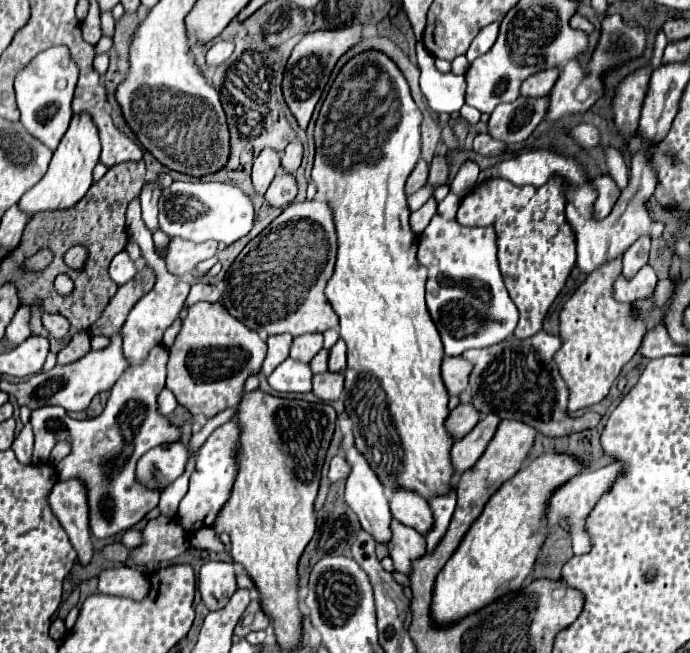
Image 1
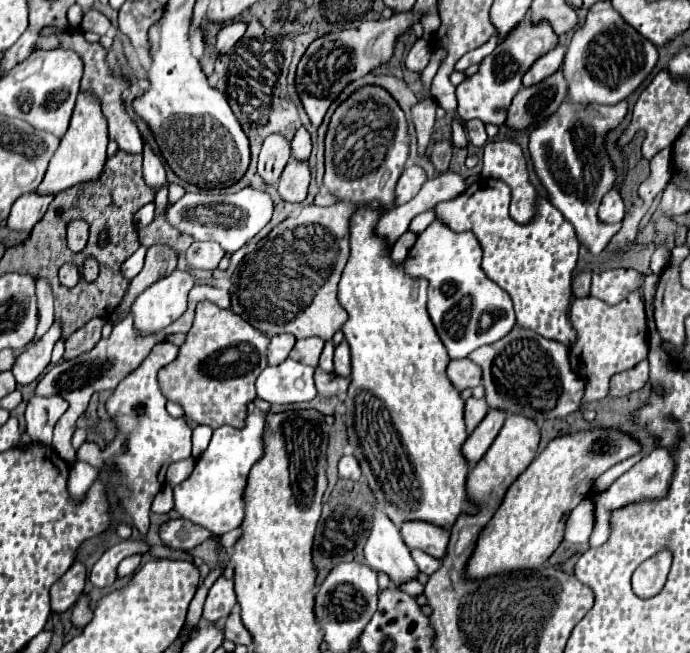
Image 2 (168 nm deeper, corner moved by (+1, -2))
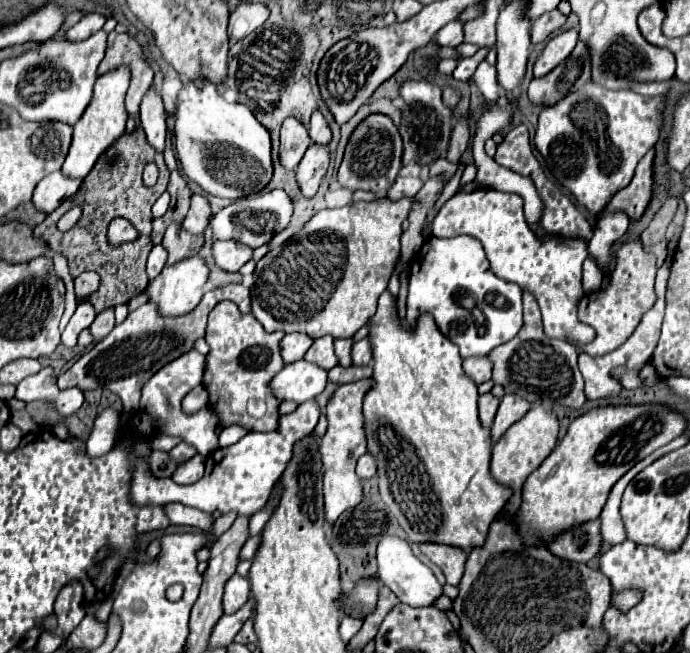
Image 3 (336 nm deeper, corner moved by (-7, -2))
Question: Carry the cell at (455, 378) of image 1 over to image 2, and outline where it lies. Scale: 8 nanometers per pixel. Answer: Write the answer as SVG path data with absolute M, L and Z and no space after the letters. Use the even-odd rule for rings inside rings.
M462 358L462 360L450 360L448 370L446 370L452 386L456 390L464 390L464 388L474 388L480 384L482 380L482 370L480 366L476 366L472 360Z

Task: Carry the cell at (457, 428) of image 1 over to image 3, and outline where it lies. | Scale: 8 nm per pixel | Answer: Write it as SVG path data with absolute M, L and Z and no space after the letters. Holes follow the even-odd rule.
M482 394L480 400L478 400L478 410L480 410L480 422L484 428L490 428L492 422L494 422L494 416L496 416L496 410L498 410L498 404L500 400L494 396L494 394Z

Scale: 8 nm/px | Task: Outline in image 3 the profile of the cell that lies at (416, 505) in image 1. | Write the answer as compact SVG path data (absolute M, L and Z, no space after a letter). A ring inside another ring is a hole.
M420 544L420 550L444 572L446 582L450 586L460 584L460 578L464 574L464 564L468 560L468 554L464 554L464 550L442 544Z

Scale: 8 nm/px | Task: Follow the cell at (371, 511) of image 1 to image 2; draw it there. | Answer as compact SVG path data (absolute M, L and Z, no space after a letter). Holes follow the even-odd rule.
M376 502L372 504L372 528L364 546L364 556L366 564L376 572L386 572L394 586L414 580L418 574L418 566L414 564L398 526L384 516Z

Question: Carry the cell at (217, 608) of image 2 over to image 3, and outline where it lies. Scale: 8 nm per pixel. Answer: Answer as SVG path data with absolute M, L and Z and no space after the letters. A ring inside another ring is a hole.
M234 574L226 582L226 590L224 590L224 614L234 614L238 608L242 608L246 604L248 596L250 596L248 578L242 578L240 574Z

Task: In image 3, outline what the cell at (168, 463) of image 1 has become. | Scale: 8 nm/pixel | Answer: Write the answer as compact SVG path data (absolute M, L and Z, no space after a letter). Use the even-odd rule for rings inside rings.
M194 456L188 462L182 462L180 468L174 472L172 480L176 484L194 484L204 476L204 456Z

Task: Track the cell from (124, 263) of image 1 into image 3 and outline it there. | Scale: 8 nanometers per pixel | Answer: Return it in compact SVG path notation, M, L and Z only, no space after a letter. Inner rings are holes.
M154 246L152 252L150 252L150 256L148 256L148 266L146 266L150 280L156 278L162 272L162 268L166 266L166 260L168 260L166 248L164 246Z

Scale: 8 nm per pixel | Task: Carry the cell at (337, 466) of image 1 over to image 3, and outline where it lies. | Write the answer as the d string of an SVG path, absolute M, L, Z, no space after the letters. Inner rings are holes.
M364 454L358 458L358 466L356 466L356 472L360 478L372 478L376 474L376 462L372 460L370 454Z

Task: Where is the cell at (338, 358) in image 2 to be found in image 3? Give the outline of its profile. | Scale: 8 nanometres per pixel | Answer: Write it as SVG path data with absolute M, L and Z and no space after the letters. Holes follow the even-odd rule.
M368 338L360 340L354 344L352 348L352 360L356 366L364 366L364 364L370 364L372 362L372 348L368 344Z

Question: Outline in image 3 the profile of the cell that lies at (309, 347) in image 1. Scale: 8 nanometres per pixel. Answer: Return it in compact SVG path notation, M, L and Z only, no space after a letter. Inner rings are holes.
M324 336L324 338L314 340L312 348L306 352L304 358L308 362L316 362L324 370L332 370L338 364L338 358L334 354L334 338L332 336Z

